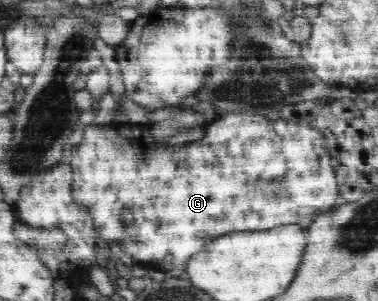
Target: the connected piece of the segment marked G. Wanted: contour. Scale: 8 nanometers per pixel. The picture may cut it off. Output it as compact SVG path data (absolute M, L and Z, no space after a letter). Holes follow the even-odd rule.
M252 112L235 113L209 122L208 132L202 139L164 150L164 140L157 140L150 133L152 124L84 126L84 141L67 157L74 171L73 203L89 211L100 235L97 239L118 240L124 253L132 255L136 264L147 270L167 274L183 272L188 259L208 245L202 241L232 231L266 231L292 223L304 225L304 221L310 223L336 205L338 189L330 165L332 159L324 137L312 127L294 125L282 118L268 121ZM129 216L131 222L124 225L120 219Z

